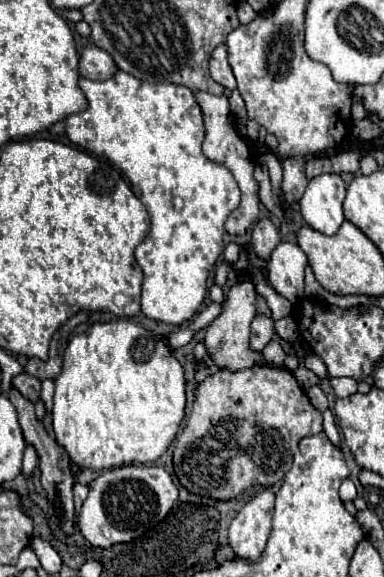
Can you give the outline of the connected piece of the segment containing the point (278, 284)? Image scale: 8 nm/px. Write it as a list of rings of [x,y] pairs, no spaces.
[[[279,243],[267,265],[269,285],[291,303],[299,303],[305,297],[305,267],[307,255],[299,245]]]

